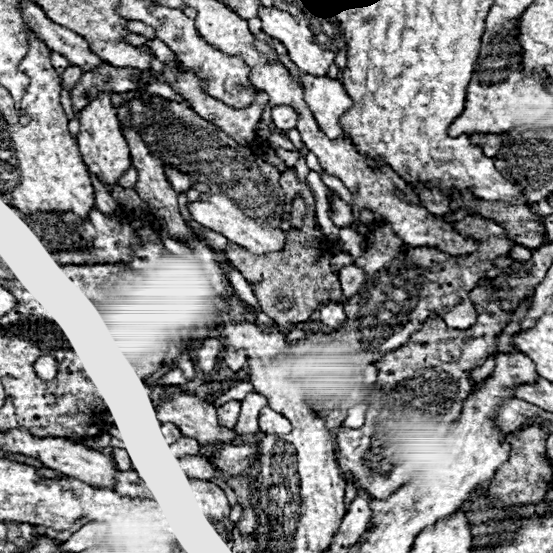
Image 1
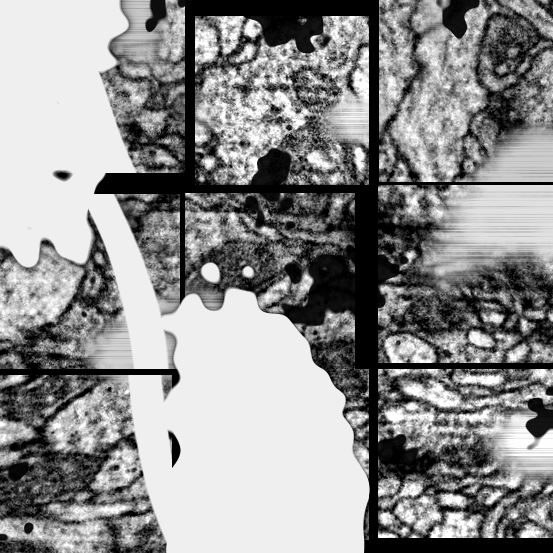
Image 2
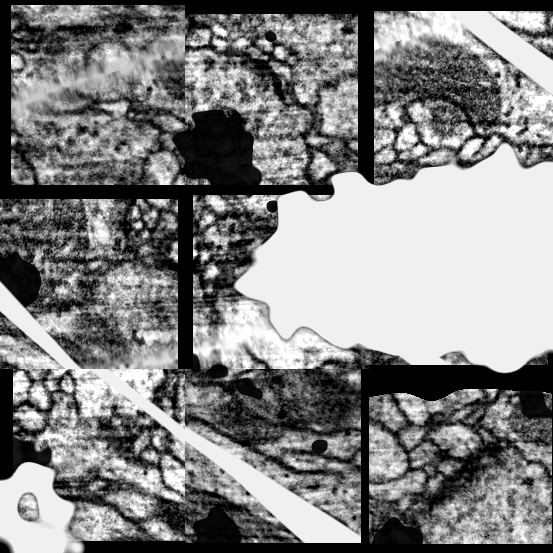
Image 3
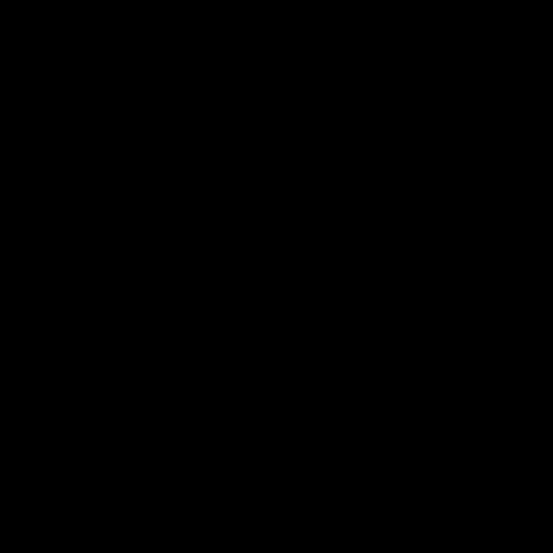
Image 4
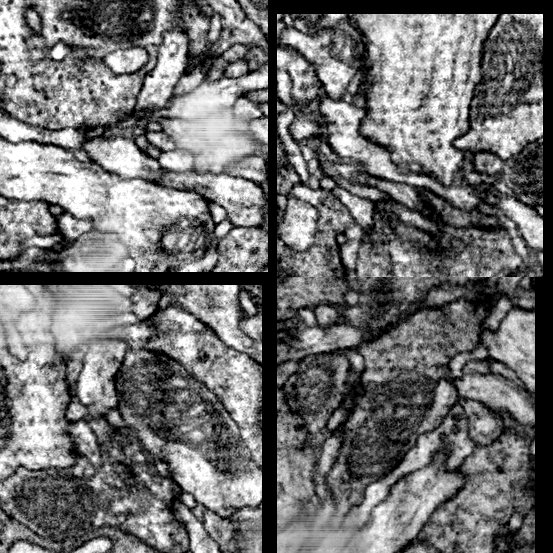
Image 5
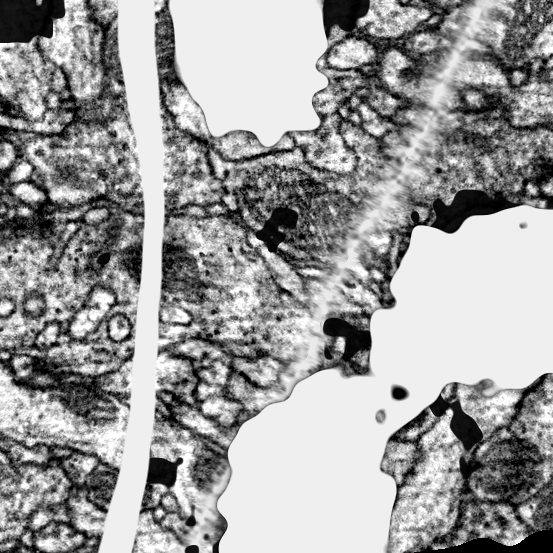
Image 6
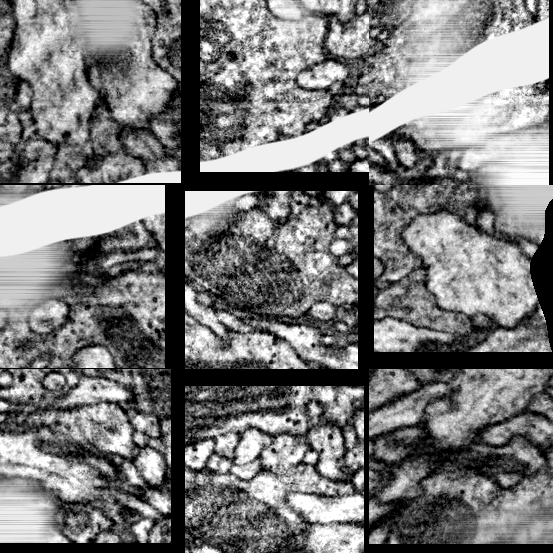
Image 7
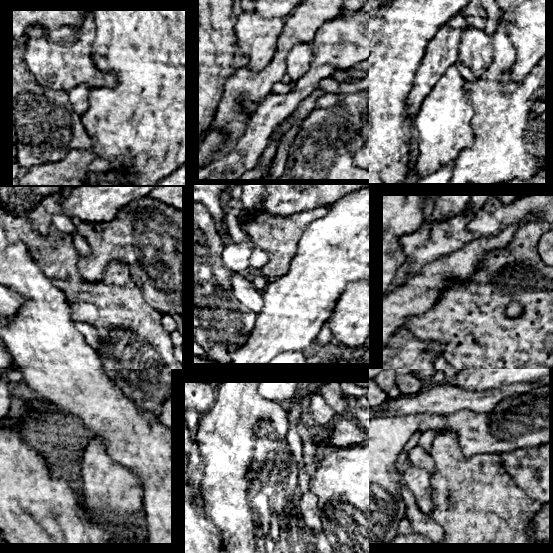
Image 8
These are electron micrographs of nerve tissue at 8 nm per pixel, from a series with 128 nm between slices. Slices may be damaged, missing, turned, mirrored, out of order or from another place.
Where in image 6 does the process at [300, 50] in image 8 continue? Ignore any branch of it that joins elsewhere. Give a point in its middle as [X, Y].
[352, 53]

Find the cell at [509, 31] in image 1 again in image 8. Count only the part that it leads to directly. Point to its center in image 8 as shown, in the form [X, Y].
[55, 66]

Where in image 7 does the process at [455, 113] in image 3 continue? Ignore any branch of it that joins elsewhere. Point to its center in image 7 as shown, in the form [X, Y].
[252, 442]

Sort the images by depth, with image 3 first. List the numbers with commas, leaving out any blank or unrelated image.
3, 2, 7, 6, 5, 1, 8

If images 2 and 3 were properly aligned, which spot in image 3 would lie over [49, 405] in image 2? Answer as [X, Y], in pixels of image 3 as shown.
[238, 433]

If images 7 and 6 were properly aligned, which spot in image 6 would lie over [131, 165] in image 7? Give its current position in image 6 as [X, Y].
[188, 154]

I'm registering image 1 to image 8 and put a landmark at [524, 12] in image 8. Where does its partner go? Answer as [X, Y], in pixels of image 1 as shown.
[27, 57]

